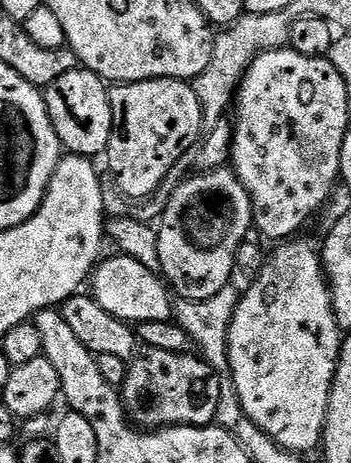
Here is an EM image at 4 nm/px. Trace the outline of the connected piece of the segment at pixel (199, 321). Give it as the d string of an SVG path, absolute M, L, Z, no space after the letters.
M230 283L218 291L218 294L211 296L210 299L194 301L177 298L173 302L173 318L178 325L186 330L193 342L193 346L197 348L199 354L208 364L213 365L220 377L222 396L219 399L215 422L220 428L228 430L239 440L247 441L247 438L254 441L257 438L259 439L260 435L256 425L249 421L241 409L241 401L237 397L229 363L230 323L233 321L234 311L237 309L237 303L240 301L241 296L239 288L236 289L235 284Z

